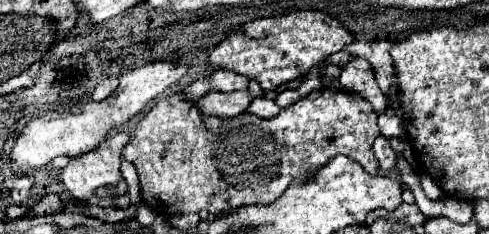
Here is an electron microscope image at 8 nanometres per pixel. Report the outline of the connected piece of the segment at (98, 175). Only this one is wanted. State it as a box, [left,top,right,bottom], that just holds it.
[60,132,130,206]

